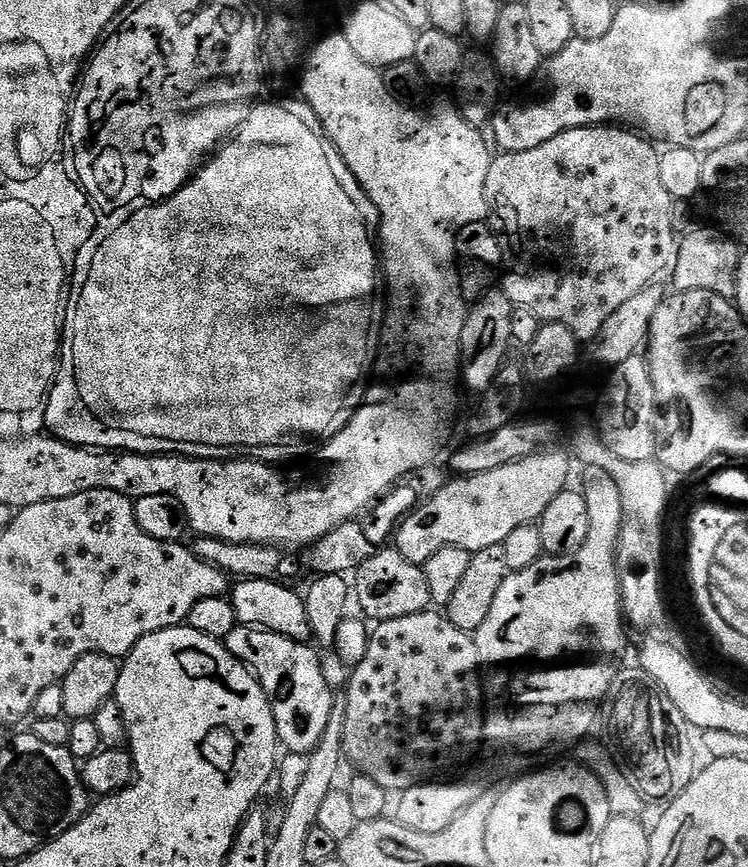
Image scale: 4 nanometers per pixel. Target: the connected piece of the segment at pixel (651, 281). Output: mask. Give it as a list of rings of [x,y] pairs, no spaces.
[[[593,126],[591,128],[575,128],[566,130],[546,142],[542,146],[534,146],[534,150],[521,152],[500,152],[493,155],[492,165],[486,174],[486,194],[484,199],[488,202],[491,219],[500,223],[498,235],[504,249],[504,262],[502,291],[511,302],[513,309],[528,310],[534,317],[546,324],[561,324],[575,334],[577,341],[591,342],[602,330],[606,318],[618,310],[634,294],[642,289],[655,285],[660,275],[669,271],[673,257],[677,251],[678,233],[672,225],[672,196],[666,194],[662,186],[662,174],[658,170],[660,152],[651,139],[637,134],[624,126]]]

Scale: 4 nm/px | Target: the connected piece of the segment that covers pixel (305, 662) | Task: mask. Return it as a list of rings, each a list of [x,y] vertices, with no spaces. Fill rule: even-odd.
[[[240,624],[222,641],[238,659],[244,661],[259,680],[274,714],[276,738],[284,744],[289,753],[309,753],[318,746],[322,730],[330,720],[330,710],[334,703],[328,676],[320,665],[320,656],[312,649],[311,643],[299,644],[277,632],[265,628],[254,628],[250,624]]]

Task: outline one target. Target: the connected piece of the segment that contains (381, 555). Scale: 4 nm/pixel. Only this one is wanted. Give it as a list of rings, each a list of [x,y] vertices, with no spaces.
[[[394,546],[381,547],[373,556],[366,558],[354,573],[354,600],[372,619],[372,622],[404,618],[410,614],[429,611],[432,604],[430,586],[426,582],[423,567],[414,562],[406,562]]]

